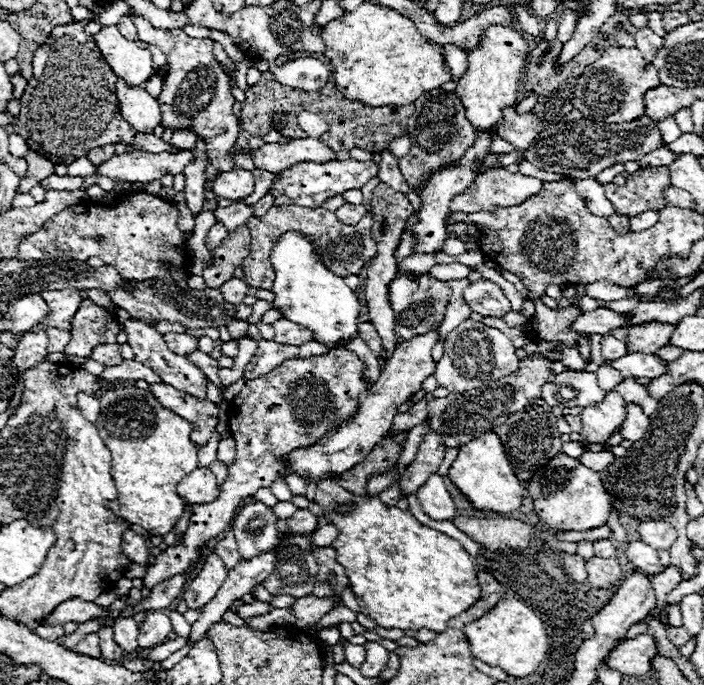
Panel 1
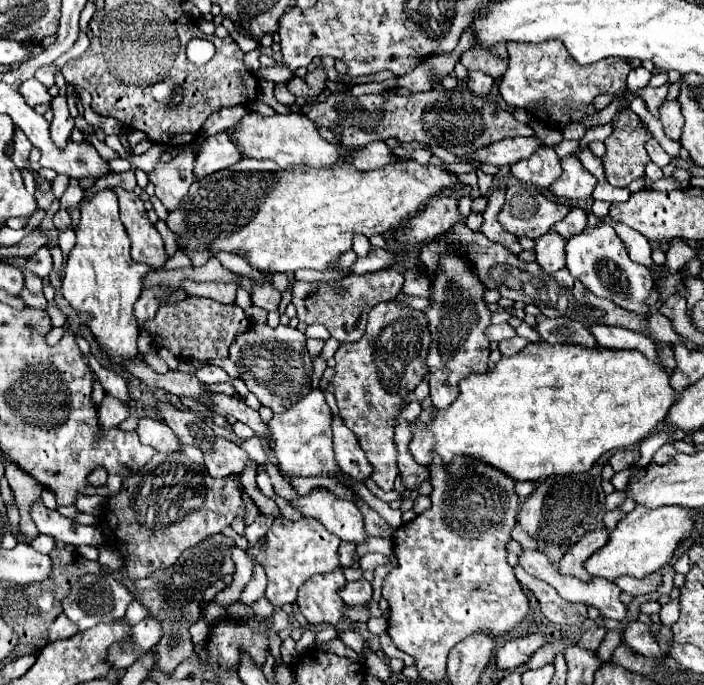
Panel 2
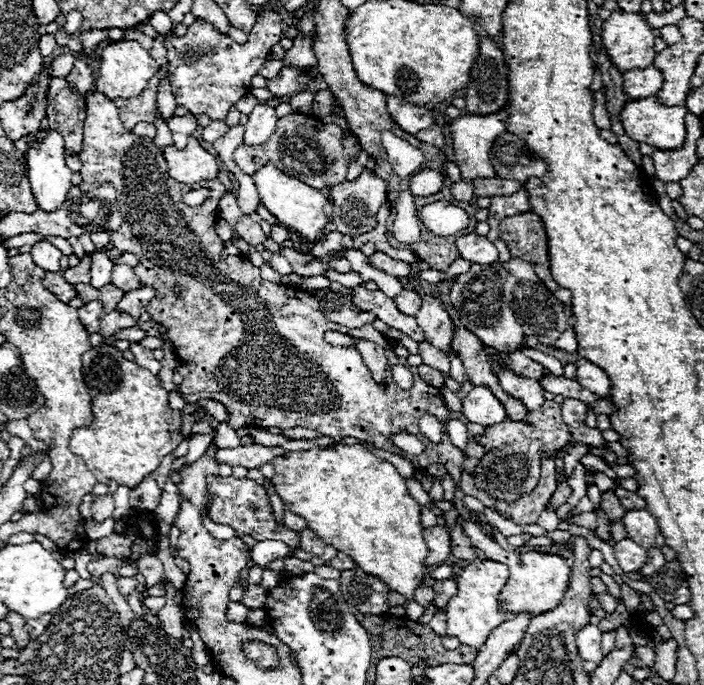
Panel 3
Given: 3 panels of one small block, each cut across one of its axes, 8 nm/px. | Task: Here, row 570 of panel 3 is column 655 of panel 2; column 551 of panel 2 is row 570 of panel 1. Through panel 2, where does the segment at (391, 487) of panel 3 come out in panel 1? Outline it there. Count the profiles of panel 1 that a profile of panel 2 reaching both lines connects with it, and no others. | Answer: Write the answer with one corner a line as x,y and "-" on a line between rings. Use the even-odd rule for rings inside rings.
322,480
316,488
314,498
324,510
326,518
340,530
332,548
336,550
336,560
344,568
352,592
358,598
360,612
374,618
382,628
400,628
400,630
420,630
428,628
442,632
450,618
468,610
476,600
480,600
480,584
476,578
476,568
472,556
462,548
462,544
444,532
422,526
408,510
398,510
396,506
384,506
378,498
360,498
340,488
336,480
-
340,502
356,502
356,508
346,516
334,512
334,506

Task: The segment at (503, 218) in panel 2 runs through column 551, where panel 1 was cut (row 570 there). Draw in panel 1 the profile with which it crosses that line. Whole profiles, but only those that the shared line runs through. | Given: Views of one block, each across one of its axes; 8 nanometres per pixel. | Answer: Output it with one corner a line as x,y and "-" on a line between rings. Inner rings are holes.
210,552
204,558
198,576
184,586
182,600
188,604
188,608
202,608
208,600
212,600
212,596
220,590
226,578
228,578
228,570
224,562
214,552

